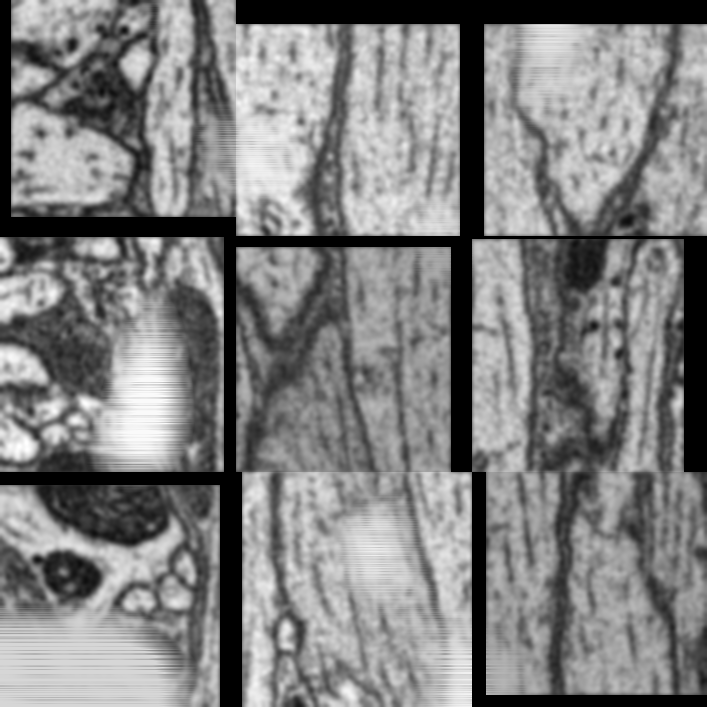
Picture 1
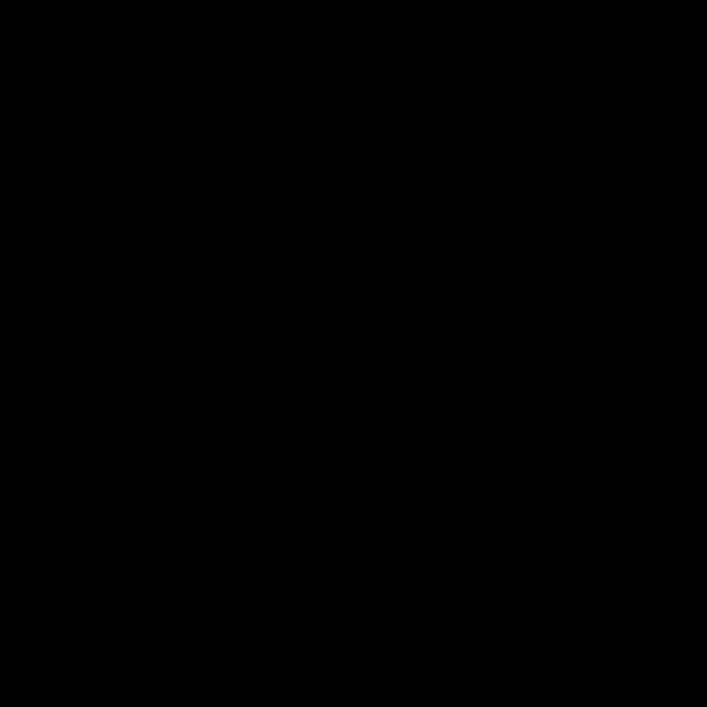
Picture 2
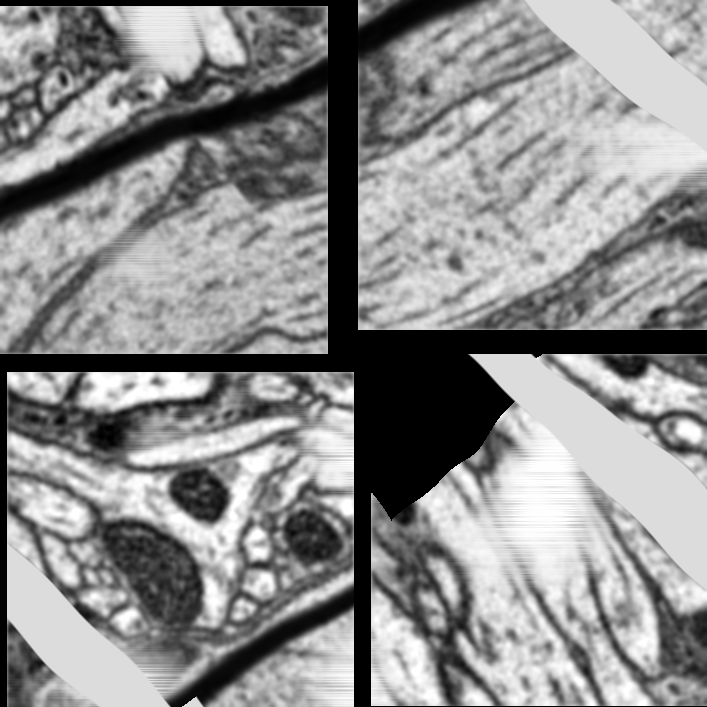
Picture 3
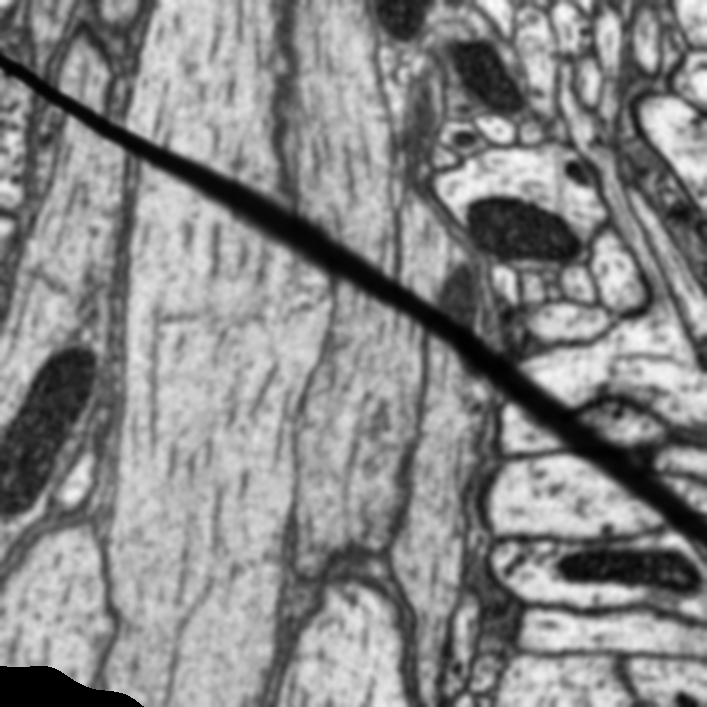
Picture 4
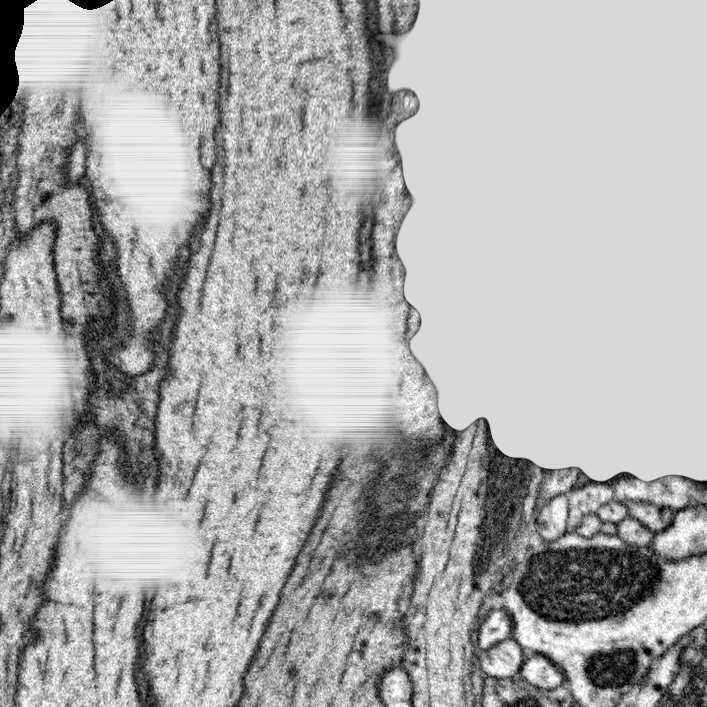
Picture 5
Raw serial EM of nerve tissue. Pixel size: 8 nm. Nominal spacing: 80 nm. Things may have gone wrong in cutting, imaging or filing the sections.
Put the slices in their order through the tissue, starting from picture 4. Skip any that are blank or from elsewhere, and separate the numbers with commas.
4, 3, 1, 5

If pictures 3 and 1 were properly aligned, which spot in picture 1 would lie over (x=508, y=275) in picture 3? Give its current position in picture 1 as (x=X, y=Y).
(x=501, y=301)

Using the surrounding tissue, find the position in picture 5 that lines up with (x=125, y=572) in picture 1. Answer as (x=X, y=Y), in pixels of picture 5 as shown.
(x=551, y=650)

